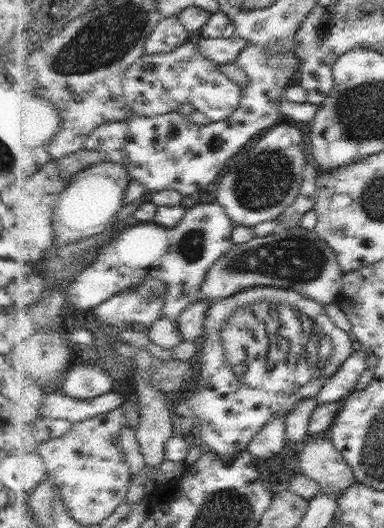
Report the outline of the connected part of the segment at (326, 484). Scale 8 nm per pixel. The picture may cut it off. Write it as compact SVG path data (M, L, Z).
M310 436L299 456L298 471L313 478L327 493L345 493L358 484L353 467L328 436Z

